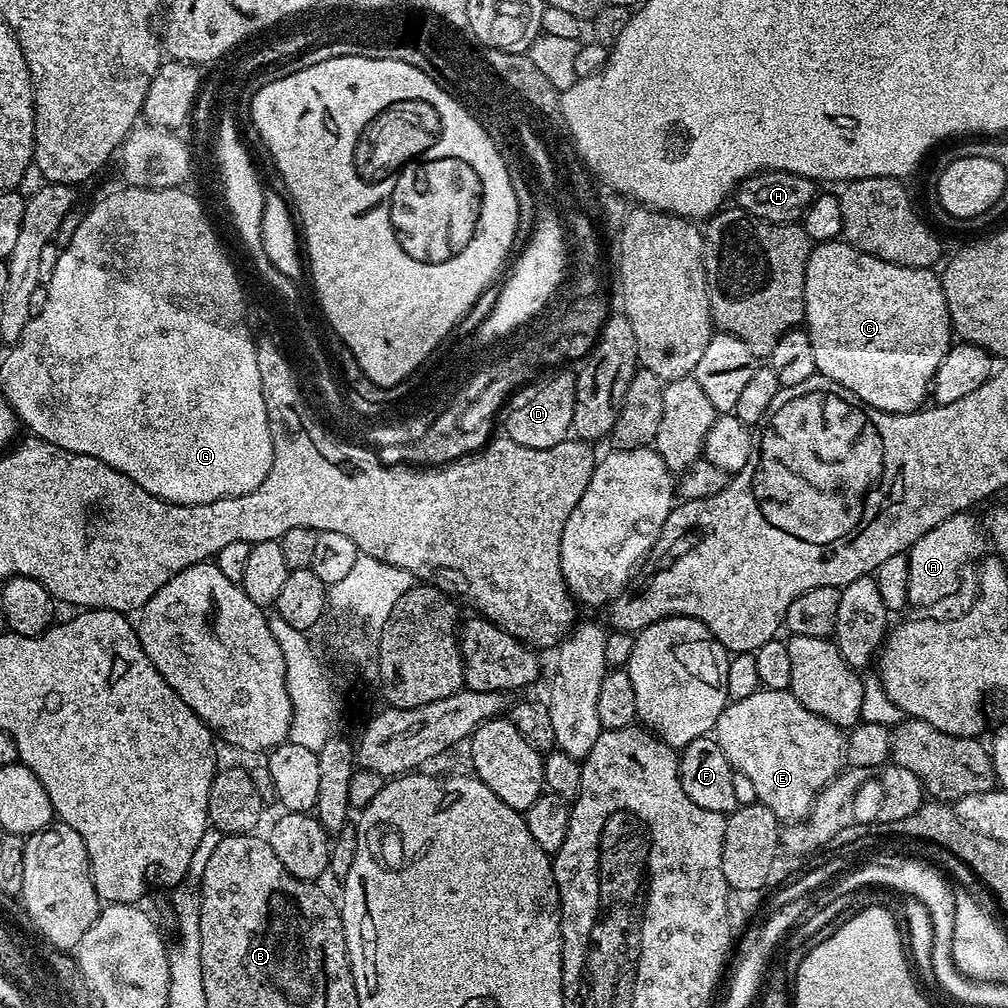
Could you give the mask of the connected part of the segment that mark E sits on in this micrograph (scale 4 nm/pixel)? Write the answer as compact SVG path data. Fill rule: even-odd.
M761 687L750 698L733 700L722 710L714 729L714 739L722 746L722 754L732 763L733 769L750 778L757 801L769 807L780 822L800 822L812 810L817 796L840 775L845 767L845 733L826 718L806 710L791 690L770 690Z

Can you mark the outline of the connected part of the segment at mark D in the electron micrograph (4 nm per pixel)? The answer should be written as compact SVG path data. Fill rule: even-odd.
M556 370L541 376L544 376L541 380L536 380L525 388L524 385L517 387L502 409L503 435L518 442L518 446L530 446L534 450L546 450L569 439L576 405L575 371Z

